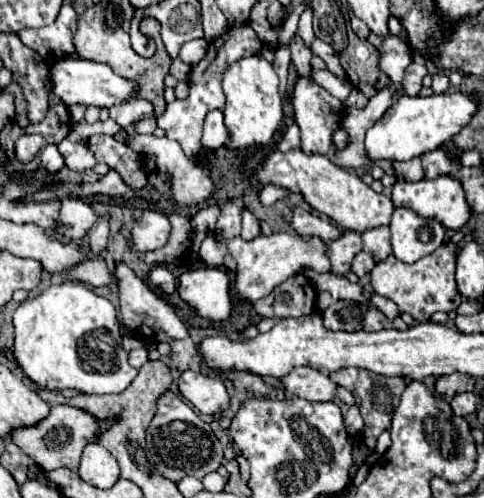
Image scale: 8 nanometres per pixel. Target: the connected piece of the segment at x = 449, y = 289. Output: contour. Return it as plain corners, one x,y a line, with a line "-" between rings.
453,241
443,243
437,251
415,261
413,265
401,263
393,255
389,255
383,263
373,267
371,285
375,293
395,301
401,313
413,315
415,321
427,321
433,313
454,311
462,302
455,282
455,255
457,245

